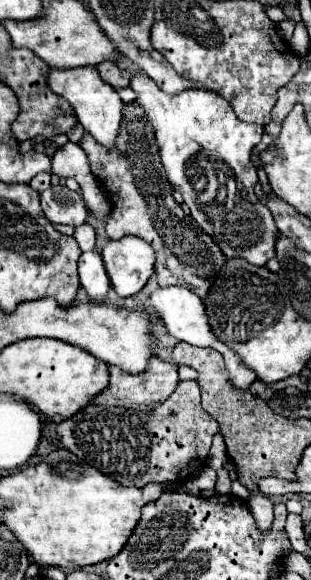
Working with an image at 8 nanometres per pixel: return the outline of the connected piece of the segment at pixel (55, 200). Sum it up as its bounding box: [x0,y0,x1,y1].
[41,186,87,228]

